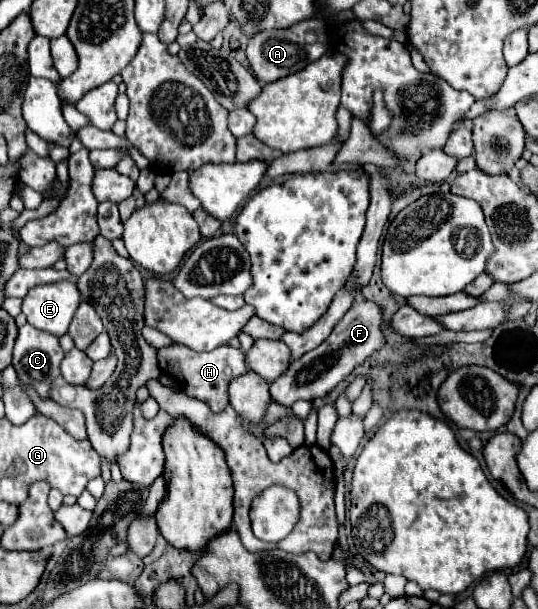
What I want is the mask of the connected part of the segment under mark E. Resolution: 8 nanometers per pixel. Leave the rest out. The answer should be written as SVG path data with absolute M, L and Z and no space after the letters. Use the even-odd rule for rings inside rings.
M56 282L32 288L22 304L28 322L38 330L62 336L68 332L72 316L76 314L82 298L72 282Z

